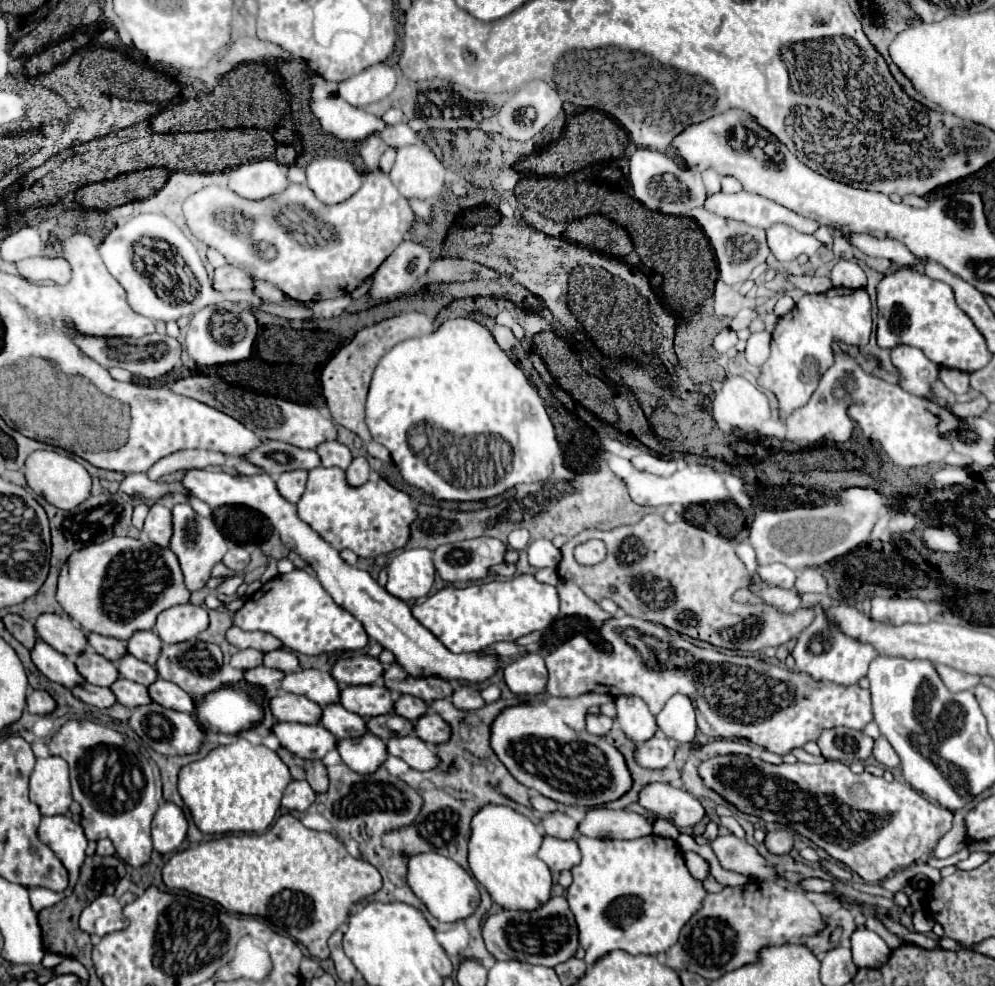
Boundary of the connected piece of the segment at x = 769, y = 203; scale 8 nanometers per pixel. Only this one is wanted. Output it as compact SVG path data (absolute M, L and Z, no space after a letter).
M751 192L713 194L705 200L705 208L719 216L739 220L739 222L745 222L749 226L757 226L763 230L767 230L775 222L783 222L803 234L815 234L819 228L819 224L815 220L799 216L773 200L751 194Z

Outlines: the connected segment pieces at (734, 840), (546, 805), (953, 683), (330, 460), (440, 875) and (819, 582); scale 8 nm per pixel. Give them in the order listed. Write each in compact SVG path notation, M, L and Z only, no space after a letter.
M725 834L725 836L717 836L717 840L711 844L711 848L713 848L719 864L725 870L751 876L753 880L759 880L759 882L779 878L779 870L775 866L771 866L757 852L755 846L747 844L747 840L741 840L733 834Z
M535 794L535 796L531 798L531 807L533 812L545 816L545 814L555 812L555 810L559 808L559 804L553 802L553 800L549 800L549 798L545 798L545 796L541 796L541 794Z
M935 664L935 670L939 672L943 684L951 690L951 692L961 692L961 690L971 690L979 684L979 676L971 676L971 674L963 674L963 672L957 672L945 664Z
M337 440L321 444L321 446L317 448L317 454L319 454L319 458L321 458L321 466L325 466L325 468L337 466L337 468L341 468L341 470L347 470L347 466L349 466L351 460L353 460L349 448L343 446L343 444L339 444Z
M427 852L421 856L413 856L409 860L409 872L407 872L409 888L415 892L415 896L427 906L427 910L439 920L439 922L457 922L469 918L479 902L479 888L471 874L467 874L457 862L449 860L447 856L441 856L437 852Z
M807 568L807 570L801 570L797 574L795 590L797 592L819 592L819 594L825 594L827 592L827 580L823 578L823 574L819 570Z

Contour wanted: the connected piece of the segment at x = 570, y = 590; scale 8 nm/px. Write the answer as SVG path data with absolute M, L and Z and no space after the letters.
M561 580L557 584L557 592L559 592L563 616L585 616L585 618L593 620L595 624L603 624L605 618L609 616L607 612L603 612L599 608L597 602L593 602L589 596L585 596L581 592L581 588L577 588L577 584L573 584L573 582Z

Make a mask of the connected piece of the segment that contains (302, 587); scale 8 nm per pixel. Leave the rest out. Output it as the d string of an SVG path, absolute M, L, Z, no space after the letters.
M293 570L263 584L261 590L257 590L235 614L235 626L241 630L269 632L279 638L285 648L307 656L319 656L325 652L353 652L363 650L369 644L363 624L353 614L337 606L319 580L305 570Z

